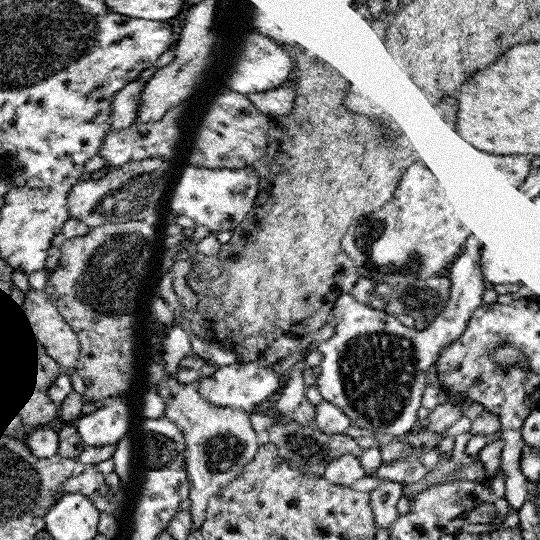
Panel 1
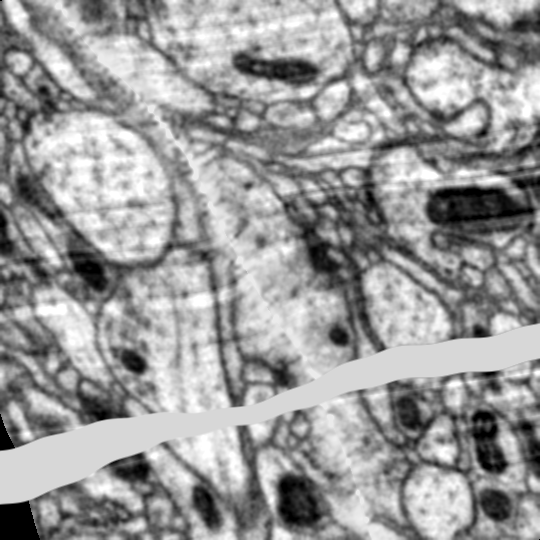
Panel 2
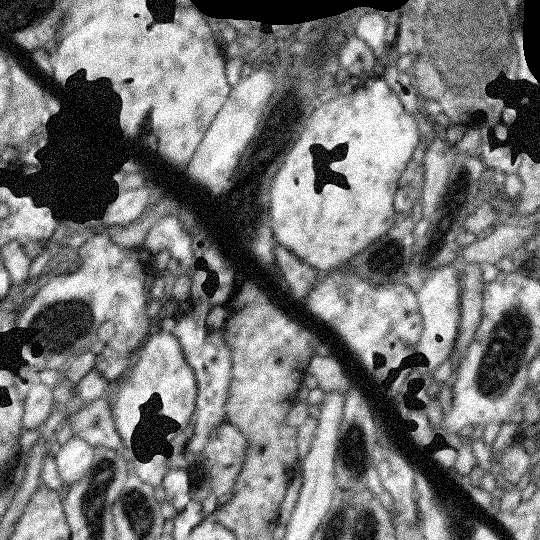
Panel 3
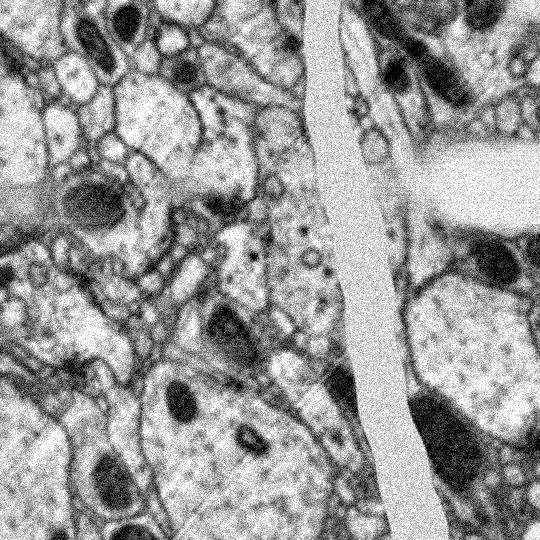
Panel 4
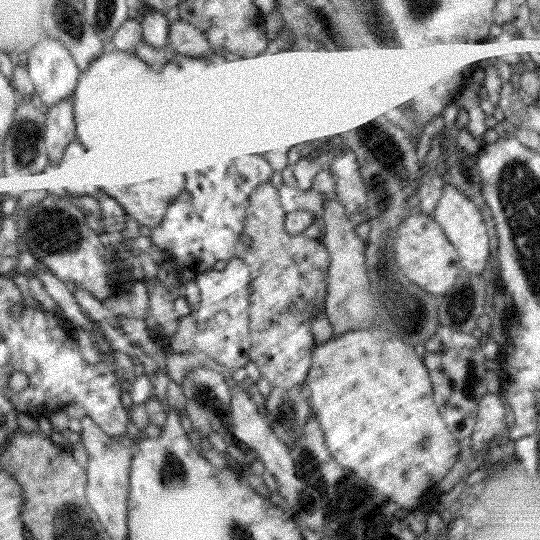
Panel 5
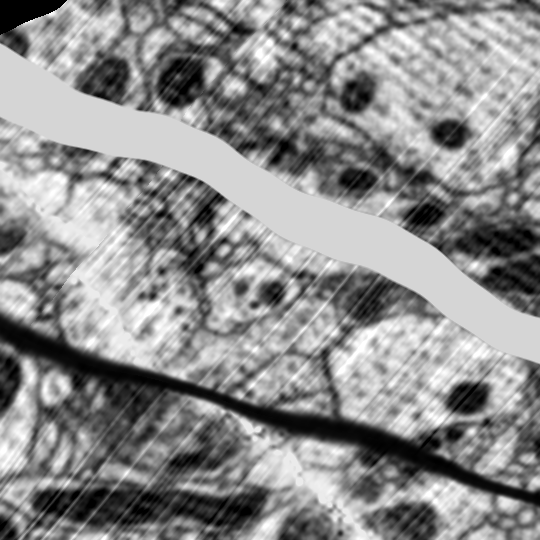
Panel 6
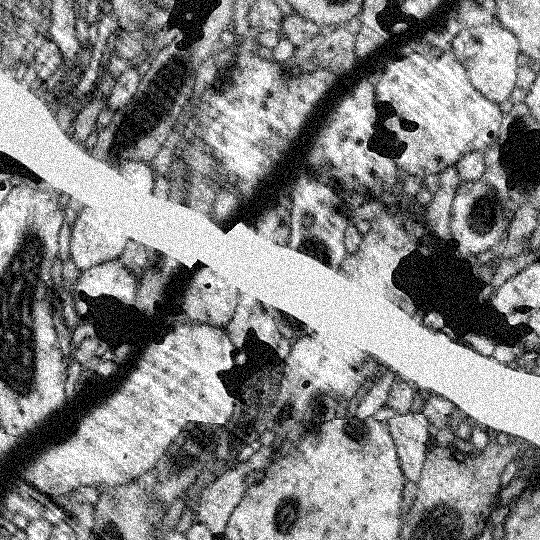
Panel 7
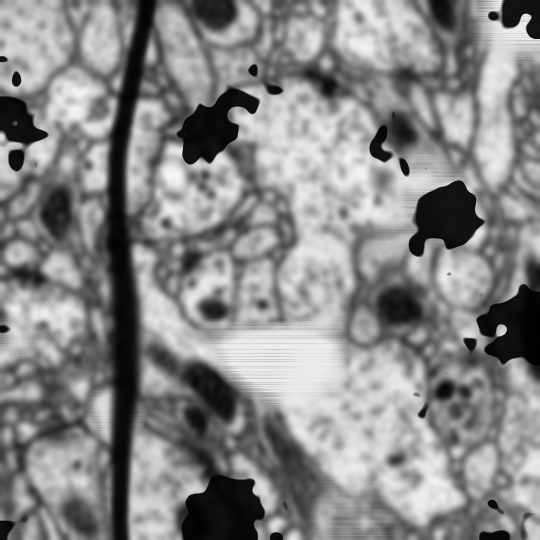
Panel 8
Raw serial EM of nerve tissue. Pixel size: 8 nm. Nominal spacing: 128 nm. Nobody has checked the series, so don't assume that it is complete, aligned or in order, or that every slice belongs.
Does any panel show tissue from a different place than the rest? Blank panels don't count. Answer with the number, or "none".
1

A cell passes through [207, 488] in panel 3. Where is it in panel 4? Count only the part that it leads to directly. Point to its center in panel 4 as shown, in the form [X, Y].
[184, 73]

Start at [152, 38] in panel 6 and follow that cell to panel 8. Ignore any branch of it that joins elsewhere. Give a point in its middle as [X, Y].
[59, 268]

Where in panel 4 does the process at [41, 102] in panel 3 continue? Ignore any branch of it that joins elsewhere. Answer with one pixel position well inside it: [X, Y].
[99, 475]

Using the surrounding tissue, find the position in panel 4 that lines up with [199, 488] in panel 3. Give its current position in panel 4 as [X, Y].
[190, 53]

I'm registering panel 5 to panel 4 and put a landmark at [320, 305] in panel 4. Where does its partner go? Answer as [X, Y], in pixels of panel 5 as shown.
[288, 357]

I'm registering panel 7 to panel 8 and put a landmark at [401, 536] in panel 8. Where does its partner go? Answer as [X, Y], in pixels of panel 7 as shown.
[57, 509]

